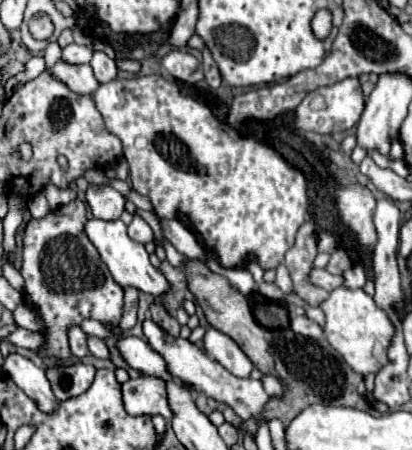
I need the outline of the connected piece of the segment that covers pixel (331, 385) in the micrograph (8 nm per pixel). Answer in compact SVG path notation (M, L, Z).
M188 261L186 277L188 277L188 287L194 293L198 305L204 309L204 315L206 315L208 323L212 327L216 327L218 331L226 333L228 337L232 337L240 345L240 349L250 357L254 367L258 367L262 373L274 375L274 377L278 377L282 381L284 393L280 397L270 397L270 401L266 403L266 409L264 409L264 419L270 421L270 419L278 417L284 425L288 425L304 407L312 405L312 403L354 407L354 409L372 409L364 401L364 397L356 391L356 385L362 381L362 377L358 373L354 373L350 369L350 365L346 365L346 361L342 361L342 355L326 341L326 337L308 339L308 337L298 337L292 329L264 329L264 327L260 327L260 323L256 323L256 319L254 319L254 315L252 315L252 311L248 307L248 299L236 287L232 287L226 277L210 271L200 261Z

